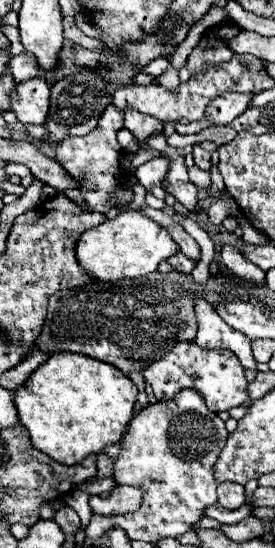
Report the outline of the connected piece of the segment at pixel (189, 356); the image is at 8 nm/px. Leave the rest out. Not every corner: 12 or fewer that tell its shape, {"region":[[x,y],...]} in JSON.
{"region":[[176,344],[144,370],[158,400],[198,390],[212,412],[248,400],[230,350]]}

